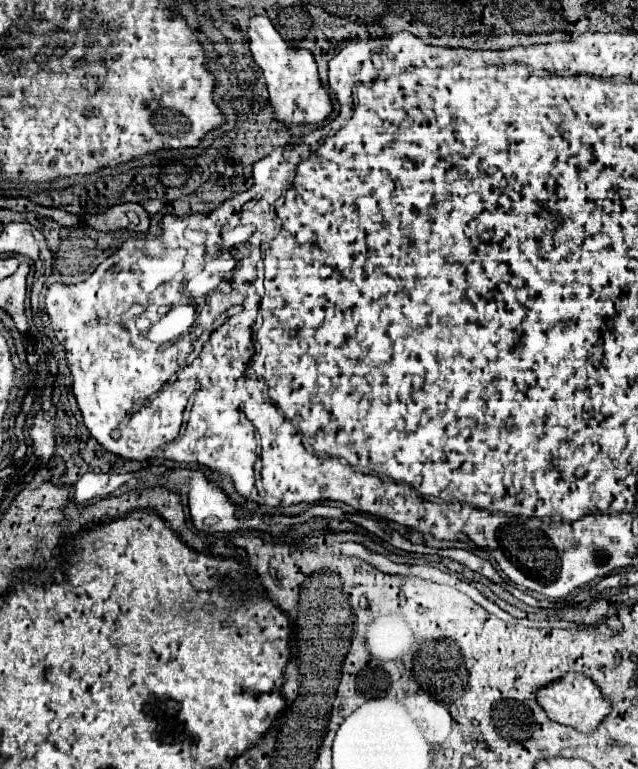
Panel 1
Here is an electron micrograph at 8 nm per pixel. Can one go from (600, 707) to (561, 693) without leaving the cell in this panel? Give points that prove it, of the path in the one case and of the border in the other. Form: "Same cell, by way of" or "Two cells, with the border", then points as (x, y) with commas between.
Same cell, by way of (582, 707)

